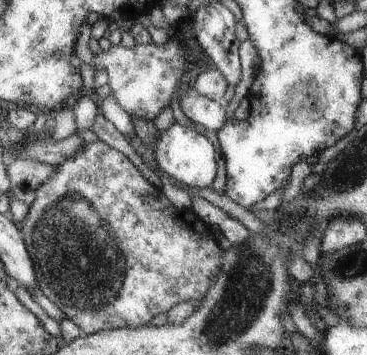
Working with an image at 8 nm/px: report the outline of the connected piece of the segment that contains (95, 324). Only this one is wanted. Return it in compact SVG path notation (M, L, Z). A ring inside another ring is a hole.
M102 140L84 141L81 147L69 157L55 165L53 175L36 189L36 197L30 205L29 212L21 222L21 233L36 273L36 283L43 293L51 300L67 319L71 319L80 327L83 335L94 334L101 330L115 328L140 328L149 325L159 313L167 313L177 303L190 301L197 309L202 303L210 285L220 272L222 250L211 228L207 226L191 209L181 209L175 206L163 192L149 182L141 171L122 152L105 144Z

